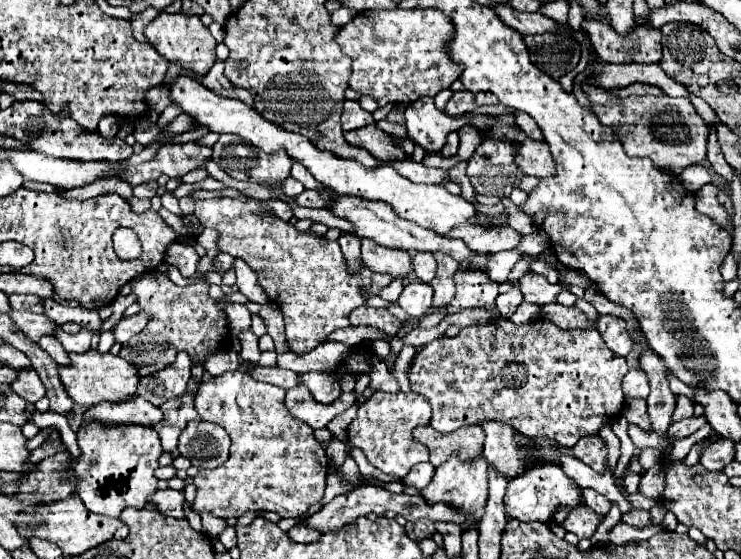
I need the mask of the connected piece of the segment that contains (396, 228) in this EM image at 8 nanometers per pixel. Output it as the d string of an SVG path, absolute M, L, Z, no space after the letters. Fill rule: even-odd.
M321 188L319 194L331 200L331 206L327 210L333 216L347 220L355 228L355 234L361 238L371 238L377 244L383 244L387 248L447 254L453 260L457 260L459 264L469 262L475 268L487 268L487 264L489 264L491 254L479 254L479 252L471 250L467 244L463 244L463 240L453 240L453 238L441 236L437 232L429 232L429 228L421 228L419 224L413 224L411 220L401 220L401 216L397 216L397 212L393 212L393 208L389 208L389 204L377 204L377 200L357 200L357 196L333 196L333 192L329 192L329 188Z

